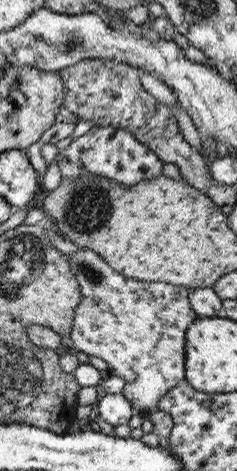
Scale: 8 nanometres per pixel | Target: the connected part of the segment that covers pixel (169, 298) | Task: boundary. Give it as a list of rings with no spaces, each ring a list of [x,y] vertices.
[[[80,248],[71,256],[66,255],[70,271],[78,282],[81,295],[72,318],[72,329],[69,333],[70,343],[78,351],[102,359],[108,364],[113,375],[124,379],[125,386],[121,394],[135,412],[150,412],[155,409],[156,403],[164,393],[168,393],[180,380],[185,379],[184,334],[195,317],[187,296],[190,289],[182,289],[182,293],[180,293],[178,285],[142,283],[142,281],[126,279],[126,277],[114,273],[98,257],[97,253],[91,249]]]

